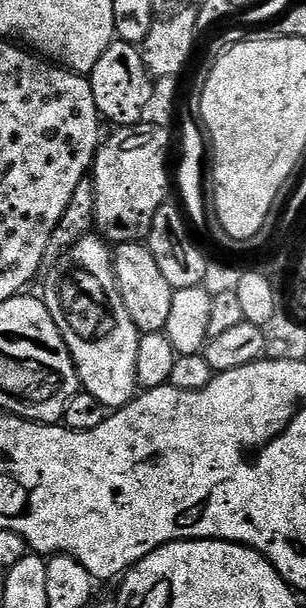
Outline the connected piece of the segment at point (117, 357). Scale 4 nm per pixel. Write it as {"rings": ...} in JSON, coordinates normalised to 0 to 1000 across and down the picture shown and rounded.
{"rings":[[[297,385],[173,434],[144,492],[242,590],[255,630],[353,674],[402,671],[454,643],[444,589],[458,548],[392,484],[363,403],[330,387]]]}

